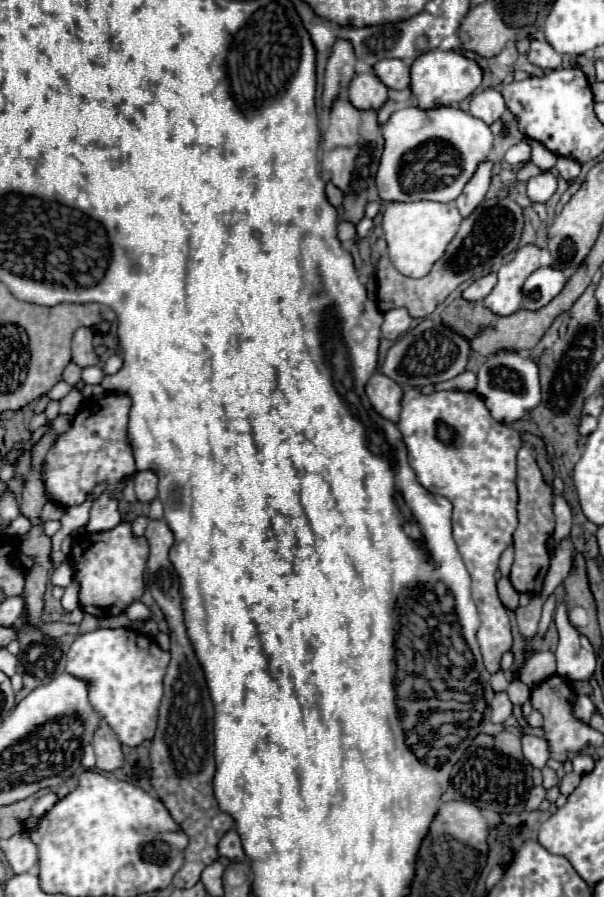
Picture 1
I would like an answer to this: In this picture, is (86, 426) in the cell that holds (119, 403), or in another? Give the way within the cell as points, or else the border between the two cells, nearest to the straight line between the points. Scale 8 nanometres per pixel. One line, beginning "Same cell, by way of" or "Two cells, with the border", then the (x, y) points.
Same cell, by way of (101, 413)

